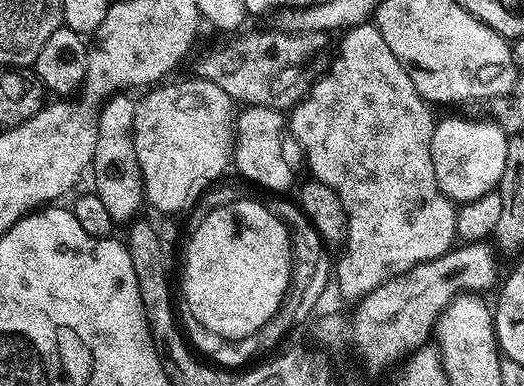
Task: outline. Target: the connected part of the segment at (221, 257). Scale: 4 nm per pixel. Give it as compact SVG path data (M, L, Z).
M238 199L228 201L222 208L209 213L201 222L200 227L189 236L191 239L186 243L186 268L182 271L182 295L185 305L196 315L200 325L204 325L211 336L219 335L222 341L237 341L256 333L281 307L287 291L290 289L292 278L292 236L286 226L270 212L269 206L265 202L257 203L254 199Z

